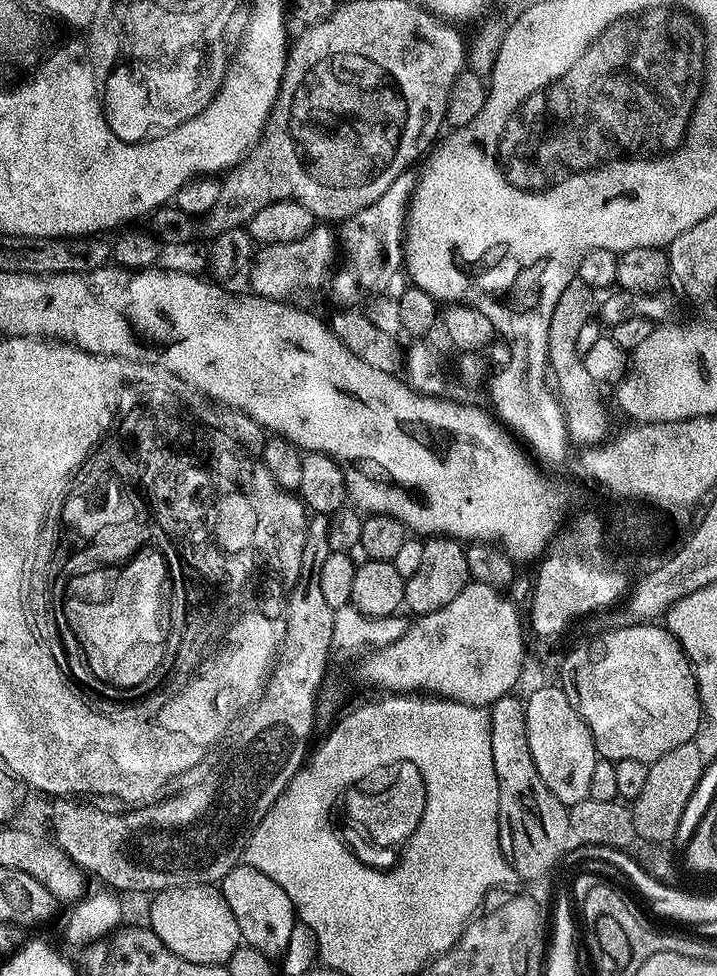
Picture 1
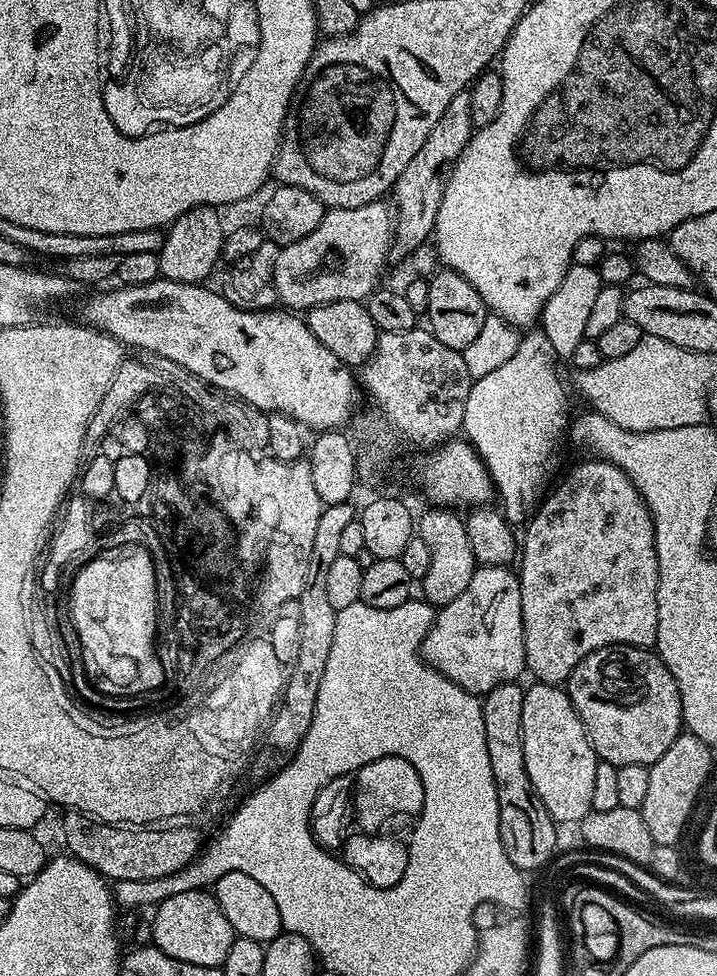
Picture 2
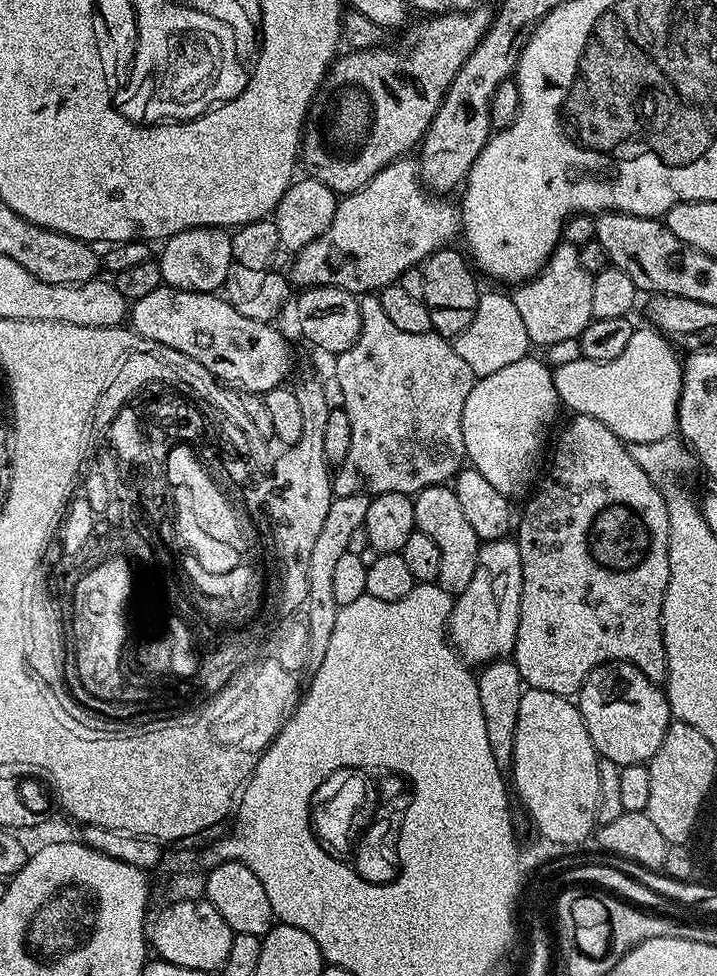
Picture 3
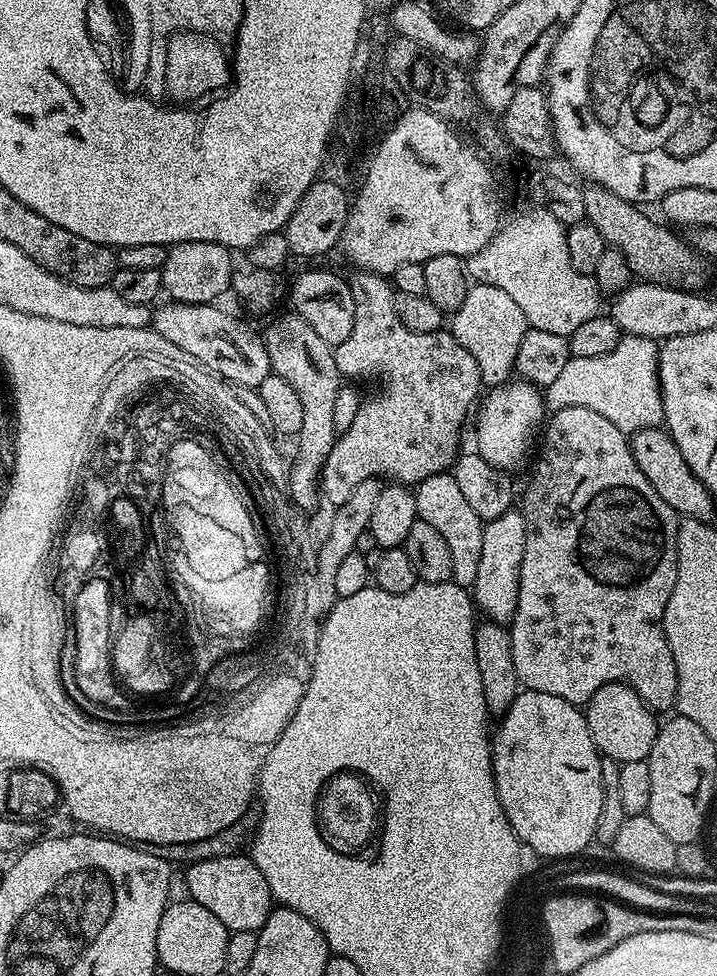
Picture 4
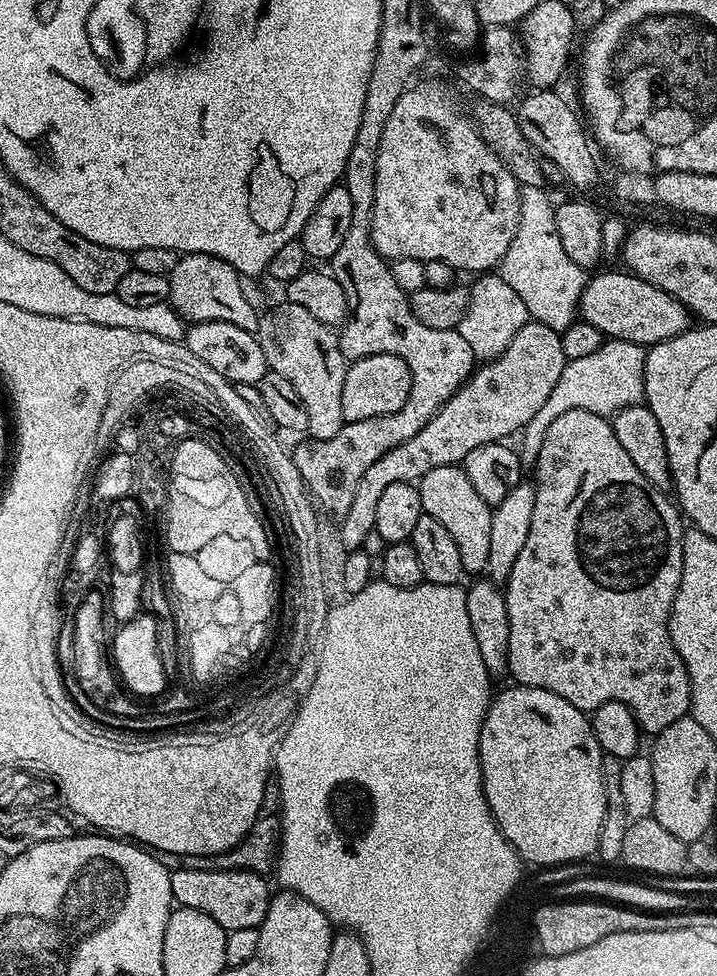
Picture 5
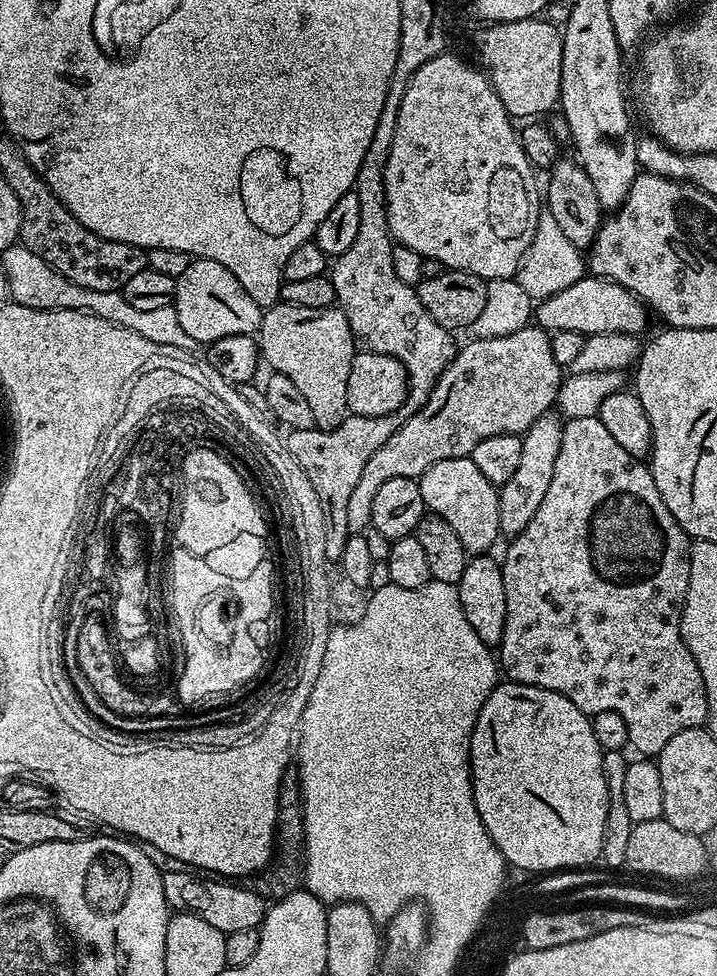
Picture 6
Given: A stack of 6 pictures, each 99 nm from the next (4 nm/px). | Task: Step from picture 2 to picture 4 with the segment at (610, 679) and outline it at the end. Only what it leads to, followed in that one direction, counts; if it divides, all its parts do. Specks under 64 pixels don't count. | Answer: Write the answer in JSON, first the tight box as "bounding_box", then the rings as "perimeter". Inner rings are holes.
{"bounding_box":[586,684,658,765],"perimeter":[[[607,684],[602,686],[588,699],[586,715],[588,717],[588,729],[594,738],[594,746],[600,751],[601,757],[615,760],[619,765],[648,759],[650,750],[656,741],[658,716],[645,704],[644,699],[631,686],[628,684]]]}

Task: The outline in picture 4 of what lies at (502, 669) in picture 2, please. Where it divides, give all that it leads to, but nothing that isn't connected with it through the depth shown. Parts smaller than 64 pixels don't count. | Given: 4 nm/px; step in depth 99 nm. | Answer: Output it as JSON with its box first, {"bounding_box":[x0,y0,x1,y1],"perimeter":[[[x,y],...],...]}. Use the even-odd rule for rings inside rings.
{"bounding_box":[474,510,526,625],"perimeter":[[[513,510],[484,525],[482,559],[478,561],[478,578],[474,585],[474,604],[495,624],[507,625],[518,606],[518,586],[522,570],[522,554],[526,554],[526,522],[523,511]]]}

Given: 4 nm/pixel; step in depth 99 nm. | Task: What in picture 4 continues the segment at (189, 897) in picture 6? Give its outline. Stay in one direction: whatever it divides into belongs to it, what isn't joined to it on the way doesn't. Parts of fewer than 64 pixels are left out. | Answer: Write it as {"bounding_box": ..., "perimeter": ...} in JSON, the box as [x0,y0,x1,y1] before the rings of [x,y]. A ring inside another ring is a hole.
{"bounding_box":[184,854,274,933],"perimeter":[[[239,854],[230,857],[209,858],[197,864],[187,865],[185,872],[188,872],[184,876],[185,882],[188,883],[187,895],[194,902],[198,902],[198,906],[206,906],[206,910],[210,910],[210,914],[214,914],[214,918],[218,918],[218,922],[222,922],[222,926],[226,926],[229,933],[257,933],[272,912],[274,901],[270,894],[270,886],[266,886],[266,878],[262,878],[262,870],[258,870],[251,855]]]}

